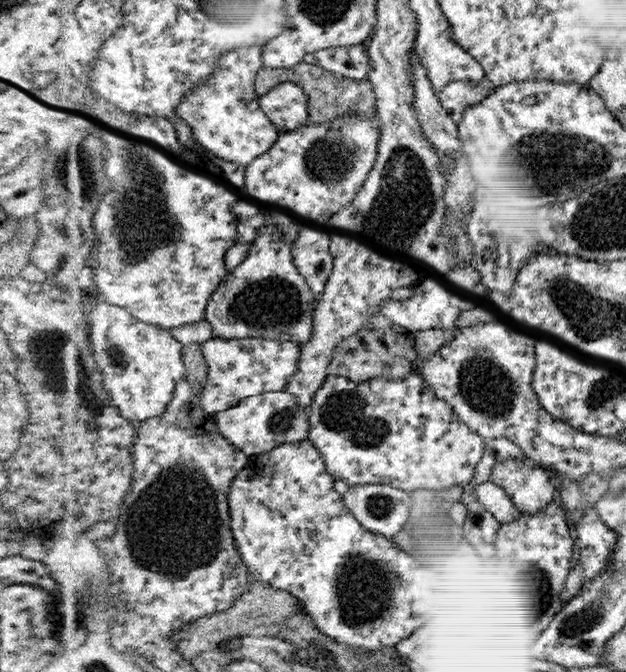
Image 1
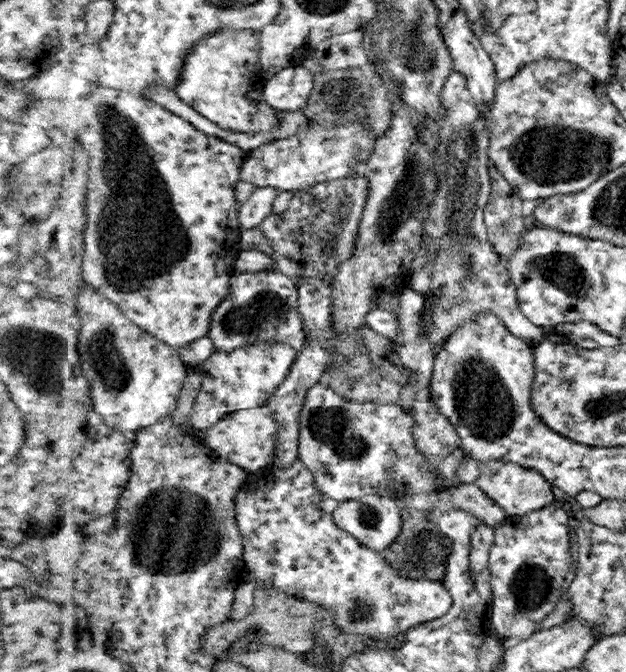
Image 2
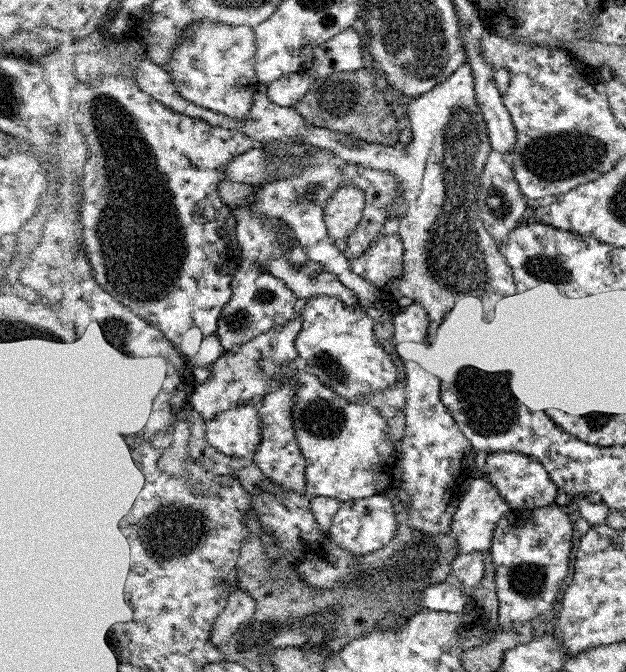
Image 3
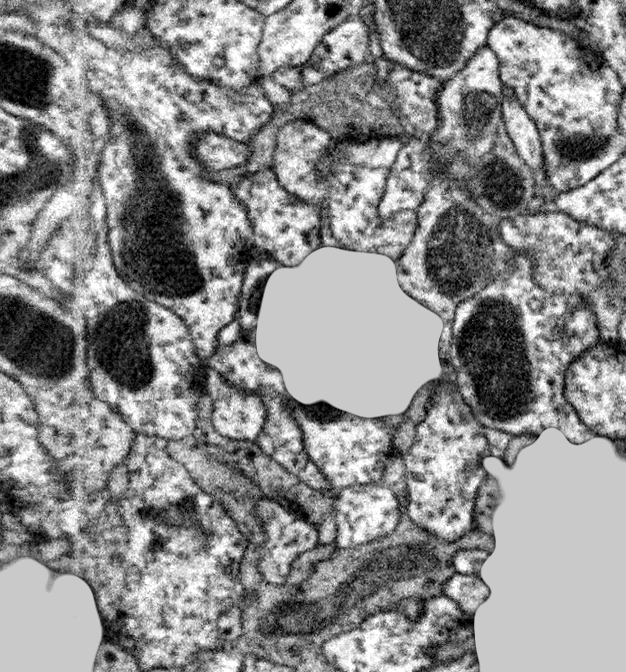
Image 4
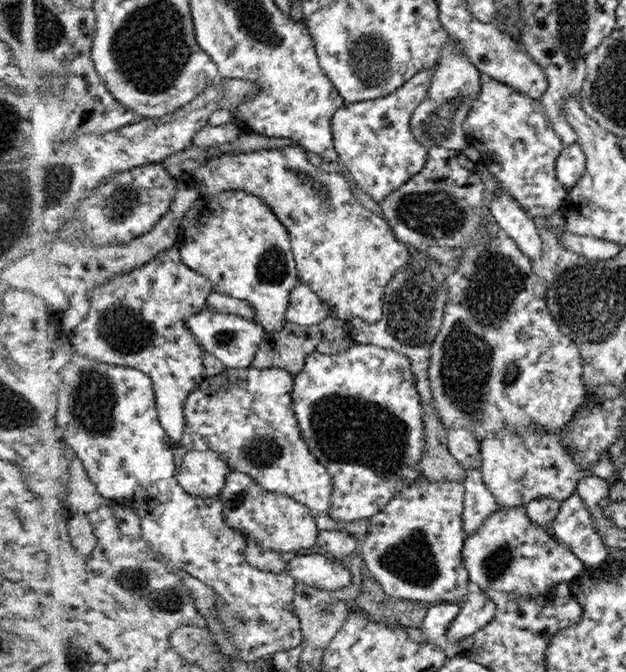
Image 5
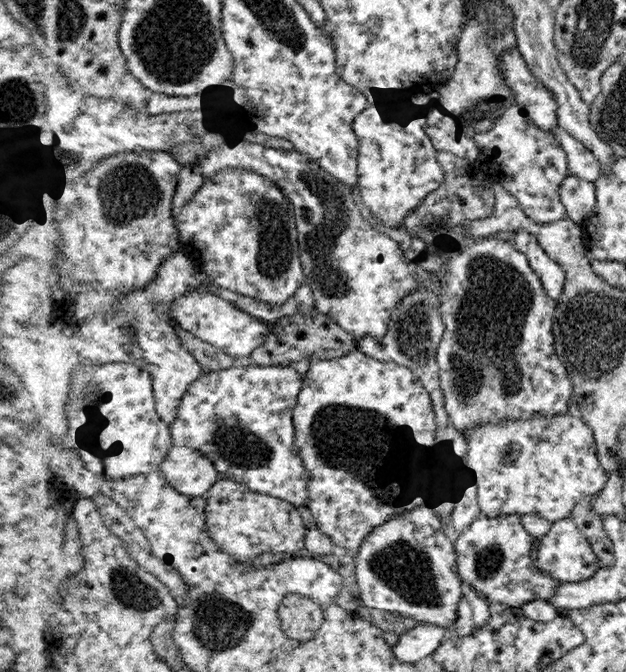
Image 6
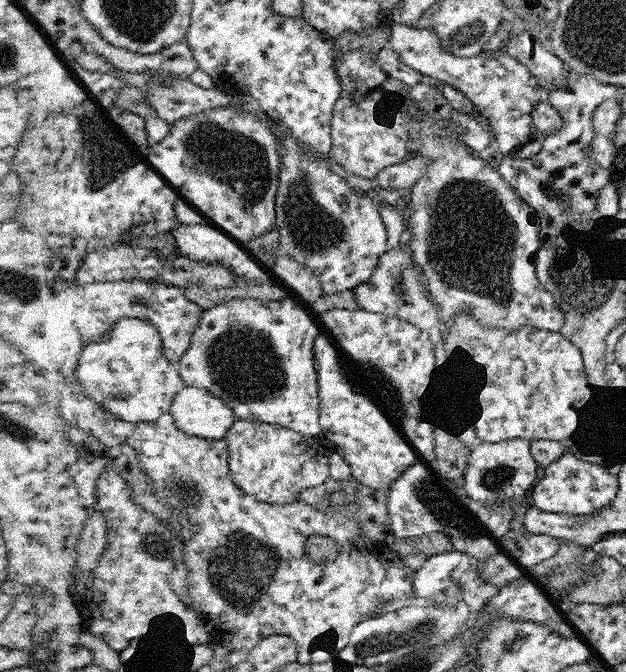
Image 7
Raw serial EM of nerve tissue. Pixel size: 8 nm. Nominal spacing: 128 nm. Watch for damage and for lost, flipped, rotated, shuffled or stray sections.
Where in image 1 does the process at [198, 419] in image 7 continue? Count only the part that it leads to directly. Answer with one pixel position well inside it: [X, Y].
[261, 423]

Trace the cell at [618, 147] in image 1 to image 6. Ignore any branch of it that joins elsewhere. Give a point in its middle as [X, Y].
[528, 162]

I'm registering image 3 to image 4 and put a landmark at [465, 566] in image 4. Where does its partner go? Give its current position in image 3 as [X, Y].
[456, 576]

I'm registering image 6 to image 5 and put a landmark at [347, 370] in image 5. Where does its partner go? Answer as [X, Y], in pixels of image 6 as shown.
[345, 377]

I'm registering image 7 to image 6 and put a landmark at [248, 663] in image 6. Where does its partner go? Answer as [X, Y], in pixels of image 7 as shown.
[275, 603]

